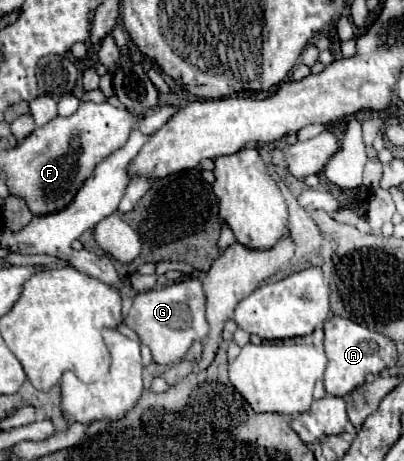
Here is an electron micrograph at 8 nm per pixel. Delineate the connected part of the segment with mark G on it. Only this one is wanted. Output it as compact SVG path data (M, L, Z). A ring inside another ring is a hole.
M184 277L160 291L138 293L132 301L126 325L136 331L140 341L152 351L152 357L160 365L180 361L190 349L192 341L202 341L208 335L208 323L204 317L204 291L198 277Z

